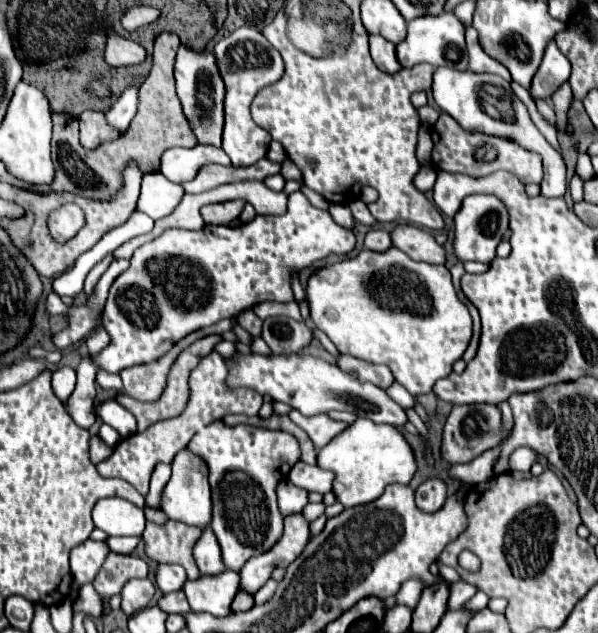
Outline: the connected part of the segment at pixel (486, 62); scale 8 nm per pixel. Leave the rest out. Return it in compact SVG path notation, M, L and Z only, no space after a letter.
M474 28L466 30L466 46L468 46L468 54L470 54L470 70L472 72L488 72L488 74L498 74L504 80L512 80L510 72L506 70L506 66L502 66L500 62L496 62L494 58L490 58L478 44L478 34Z

